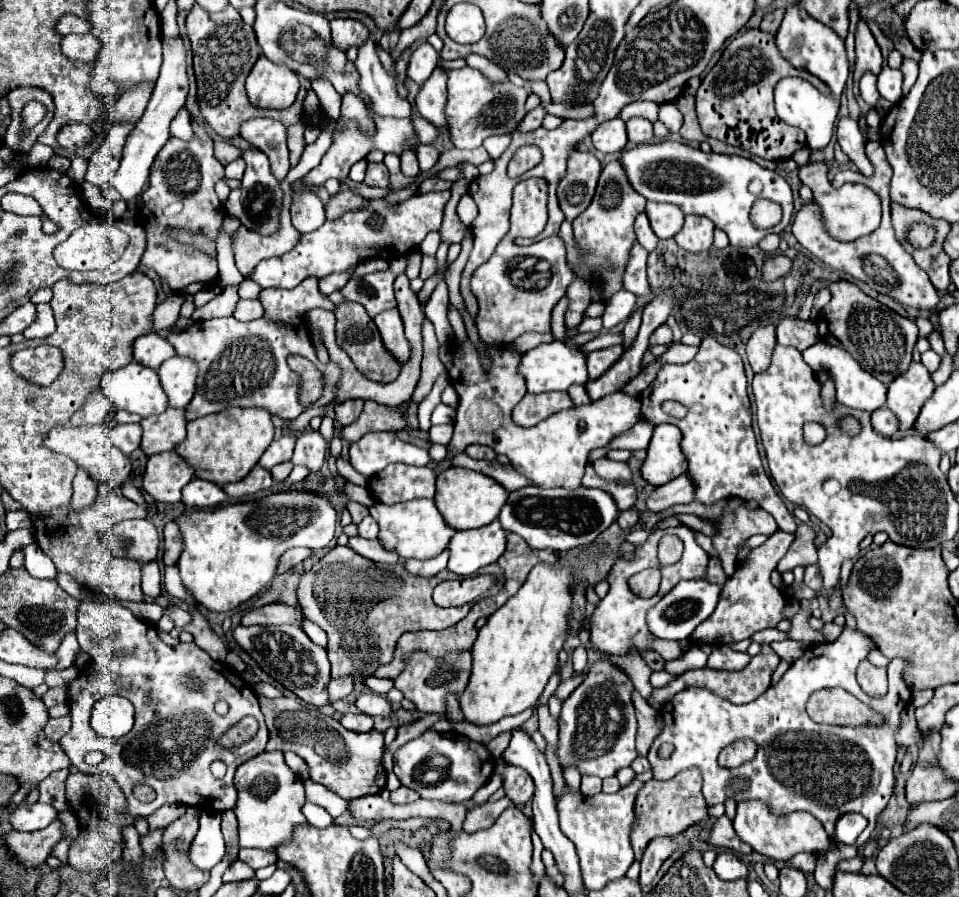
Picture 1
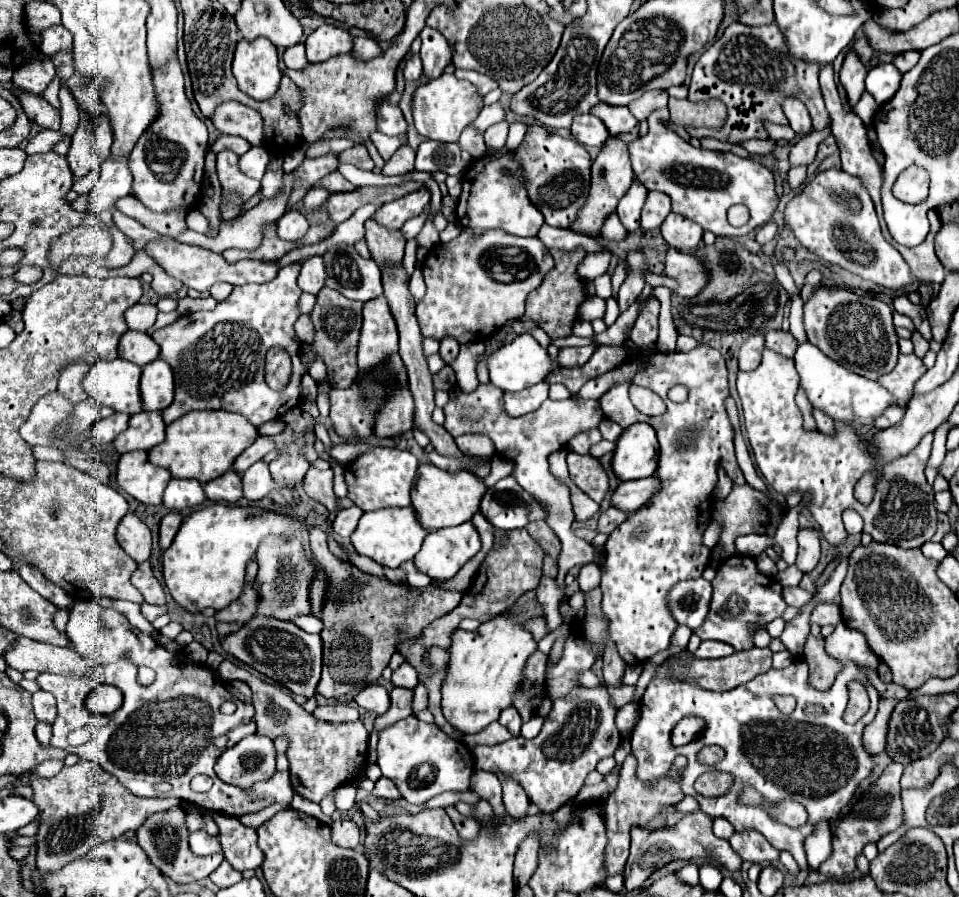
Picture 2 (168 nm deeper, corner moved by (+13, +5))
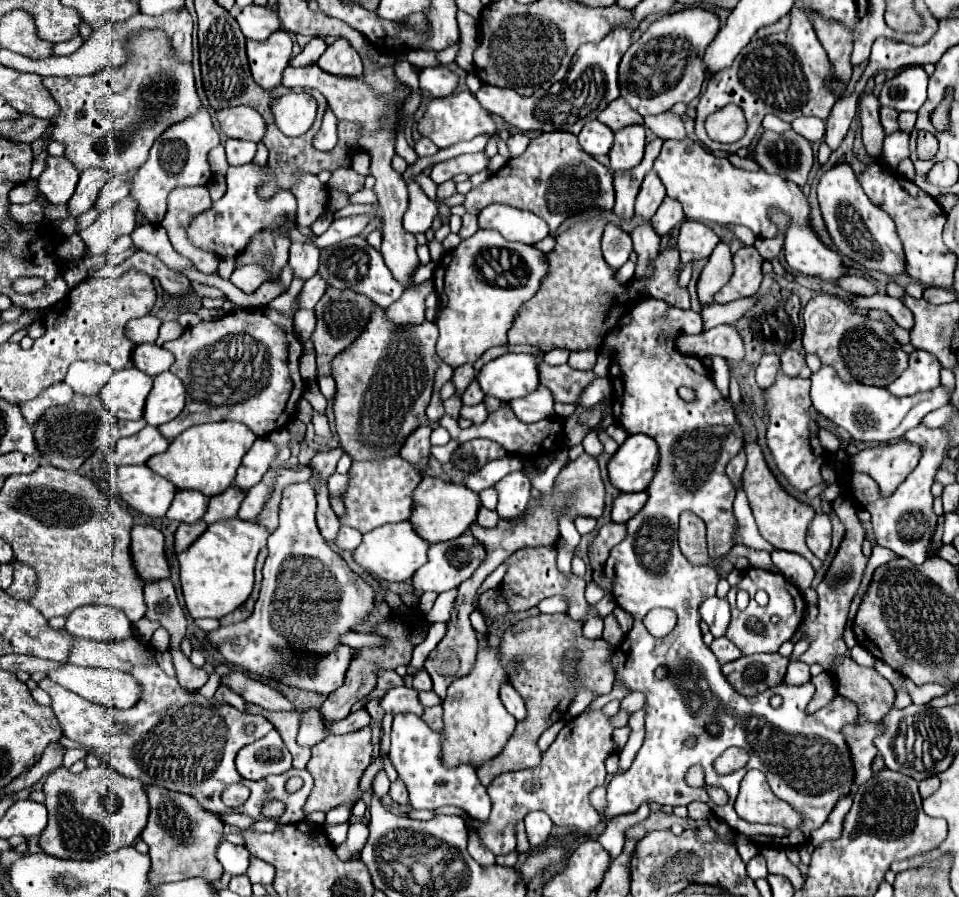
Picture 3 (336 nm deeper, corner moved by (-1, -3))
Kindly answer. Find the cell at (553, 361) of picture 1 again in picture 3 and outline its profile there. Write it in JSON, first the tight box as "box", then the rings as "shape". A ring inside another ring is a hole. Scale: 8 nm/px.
{"box":[475,354,539,402],"shape":[[[503,354],[475,374],[485,396],[495,396],[501,402],[527,396],[539,386],[539,360],[533,354]]]}

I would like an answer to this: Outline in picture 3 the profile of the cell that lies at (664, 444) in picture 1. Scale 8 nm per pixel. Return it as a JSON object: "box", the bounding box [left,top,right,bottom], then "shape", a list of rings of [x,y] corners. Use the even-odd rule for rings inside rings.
{"box":[607,434,657,492],"shape":[[[645,434],[629,436],[607,464],[609,480],[619,492],[641,492],[657,470],[657,444]]]}

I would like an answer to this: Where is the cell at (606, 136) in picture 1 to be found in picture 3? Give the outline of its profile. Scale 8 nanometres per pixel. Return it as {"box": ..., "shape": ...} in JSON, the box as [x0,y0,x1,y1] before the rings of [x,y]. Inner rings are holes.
{"box":[579,120,613,156],"shape":[[[591,120],[579,132],[579,144],[591,156],[607,154],[613,144],[613,132],[599,120]]]}

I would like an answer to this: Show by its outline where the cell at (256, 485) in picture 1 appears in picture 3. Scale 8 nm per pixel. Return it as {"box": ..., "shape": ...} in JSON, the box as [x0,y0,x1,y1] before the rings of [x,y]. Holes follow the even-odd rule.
{"box":[203,486,245,524],"shape":[[[229,486],[223,494],[217,494],[213,498],[209,498],[207,502],[207,512],[203,516],[203,520],[207,524],[213,524],[217,520],[229,520],[237,516],[237,510],[241,506],[245,498],[245,492],[239,490],[237,486]]]}

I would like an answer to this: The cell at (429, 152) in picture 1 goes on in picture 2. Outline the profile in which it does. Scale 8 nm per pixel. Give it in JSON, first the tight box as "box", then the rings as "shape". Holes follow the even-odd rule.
{"box":[415,140,467,176],"shape":[[[423,140],[417,148],[415,170],[423,172],[447,172],[449,176],[461,176],[467,166],[461,160],[461,150],[457,144],[443,144],[435,140]]]}

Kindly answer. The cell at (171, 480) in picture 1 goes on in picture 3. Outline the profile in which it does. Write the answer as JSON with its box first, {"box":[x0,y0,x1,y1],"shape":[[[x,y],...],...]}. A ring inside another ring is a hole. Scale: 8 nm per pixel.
{"box":[109,464,177,518],"shape":[[[145,464],[121,466],[109,476],[109,482],[127,506],[151,518],[165,516],[177,492],[171,482],[151,472]]]}

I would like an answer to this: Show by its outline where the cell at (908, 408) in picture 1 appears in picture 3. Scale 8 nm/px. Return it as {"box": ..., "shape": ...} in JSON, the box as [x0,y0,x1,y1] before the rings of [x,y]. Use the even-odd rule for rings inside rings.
{"box":[887,350,941,398],"shape":[[[913,350],[909,354],[907,370],[897,380],[887,384],[887,390],[899,398],[913,396],[917,392],[927,392],[939,386],[939,372],[941,364],[939,360],[935,360],[935,356],[925,350]]]}

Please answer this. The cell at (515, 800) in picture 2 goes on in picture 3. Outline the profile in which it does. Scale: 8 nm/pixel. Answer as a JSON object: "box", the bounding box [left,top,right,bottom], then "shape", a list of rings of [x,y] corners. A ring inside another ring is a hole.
{"box":[525,812,553,850],"shape":[[[529,812],[525,816],[525,832],[533,850],[539,850],[547,844],[547,840],[551,838],[551,828],[553,822],[545,812]]]}

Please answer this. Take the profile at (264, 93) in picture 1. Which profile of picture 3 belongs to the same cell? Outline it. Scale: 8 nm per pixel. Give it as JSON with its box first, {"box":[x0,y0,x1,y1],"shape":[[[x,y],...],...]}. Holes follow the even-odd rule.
{"box":[247,30,291,90],"shape":[[[285,30],[273,32],[263,42],[247,40],[247,56],[253,80],[267,90],[281,84],[281,74],[291,58],[291,36]]]}

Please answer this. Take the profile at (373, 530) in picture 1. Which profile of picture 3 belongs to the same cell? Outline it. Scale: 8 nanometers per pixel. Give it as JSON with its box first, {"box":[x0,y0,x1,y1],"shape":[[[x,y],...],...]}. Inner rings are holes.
{"box":[333,526,361,552],"shape":[[[341,526],[337,538],[333,540],[333,544],[335,544],[339,550],[349,550],[349,552],[353,552],[353,550],[361,544],[361,532],[357,532],[355,528],[349,528],[349,526]]]}

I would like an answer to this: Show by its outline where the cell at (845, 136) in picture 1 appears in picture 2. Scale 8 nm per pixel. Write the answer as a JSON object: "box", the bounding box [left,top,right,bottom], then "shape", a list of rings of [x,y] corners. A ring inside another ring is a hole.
{"box":[689,22,831,144],"shape":[[[733,22],[723,32],[723,36],[701,54],[689,84],[689,100],[701,102],[719,98],[727,106],[727,122],[719,128],[719,132],[715,132],[715,128],[697,128],[689,130],[689,134],[695,138],[711,136],[731,144],[739,144],[751,138],[765,140],[769,136],[763,122],[788,125],[779,106],[785,94],[797,94],[807,104],[815,130],[831,130],[831,116],[825,108],[819,88],[819,66],[795,60],[787,54],[789,50],[777,24],[745,26],[741,22]]]}

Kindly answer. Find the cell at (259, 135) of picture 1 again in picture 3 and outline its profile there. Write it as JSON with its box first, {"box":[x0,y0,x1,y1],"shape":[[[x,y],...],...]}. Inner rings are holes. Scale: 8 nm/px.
{"box":[215,106,265,142],"shape":[[[235,106],[235,108],[223,108],[215,110],[217,120],[225,136],[229,138],[241,138],[241,140],[251,140],[251,142],[261,142],[265,134],[265,122],[249,106]]]}

